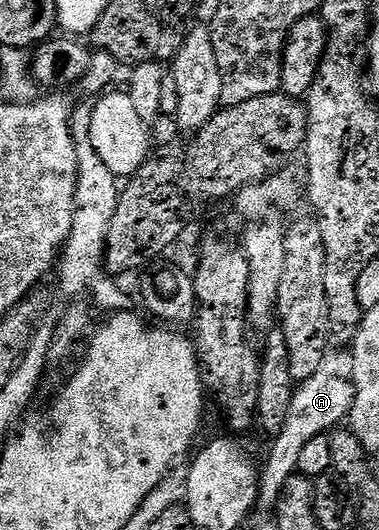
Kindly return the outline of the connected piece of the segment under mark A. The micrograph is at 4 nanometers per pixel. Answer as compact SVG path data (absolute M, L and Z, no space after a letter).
M349 351L333 352L326 352L325 358L319 363L319 369L296 386L287 421L282 430L272 438L273 446L269 449L269 458L266 459L265 466L261 465L259 469L261 505L276 506L283 483L287 483L287 479L297 473L299 454L308 441L337 429L348 418L354 399L353 354Z

